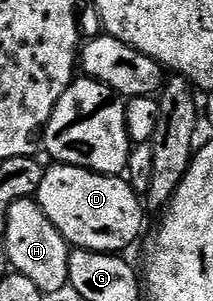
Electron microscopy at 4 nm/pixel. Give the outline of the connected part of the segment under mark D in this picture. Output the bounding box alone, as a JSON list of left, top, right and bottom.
[35,164,145,254]

